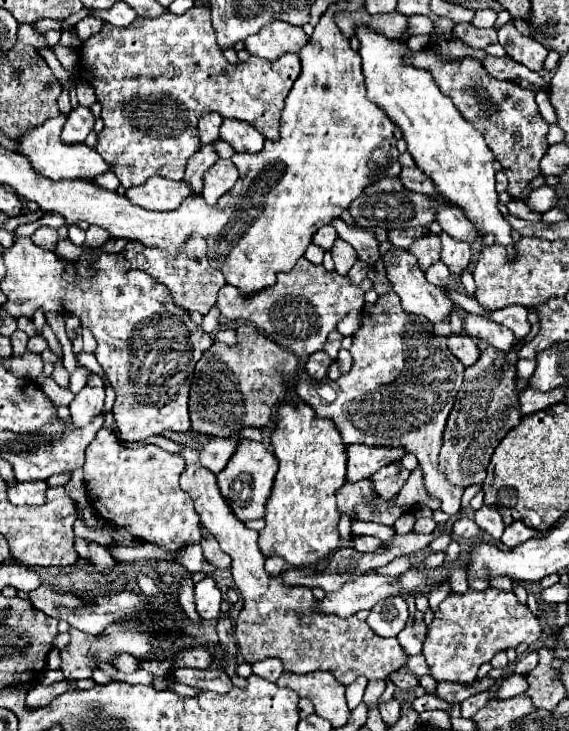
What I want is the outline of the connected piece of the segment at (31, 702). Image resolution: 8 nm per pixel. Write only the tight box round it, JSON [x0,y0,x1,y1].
[26,679,68,709]

